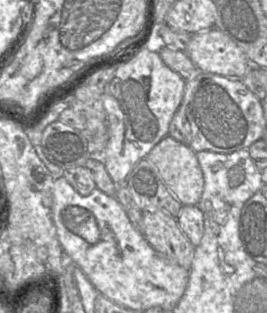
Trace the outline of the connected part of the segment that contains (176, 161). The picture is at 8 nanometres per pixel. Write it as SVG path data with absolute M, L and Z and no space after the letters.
M168 135L145 158L157 167L163 182L182 205L198 204L204 189L204 178L195 151Z

